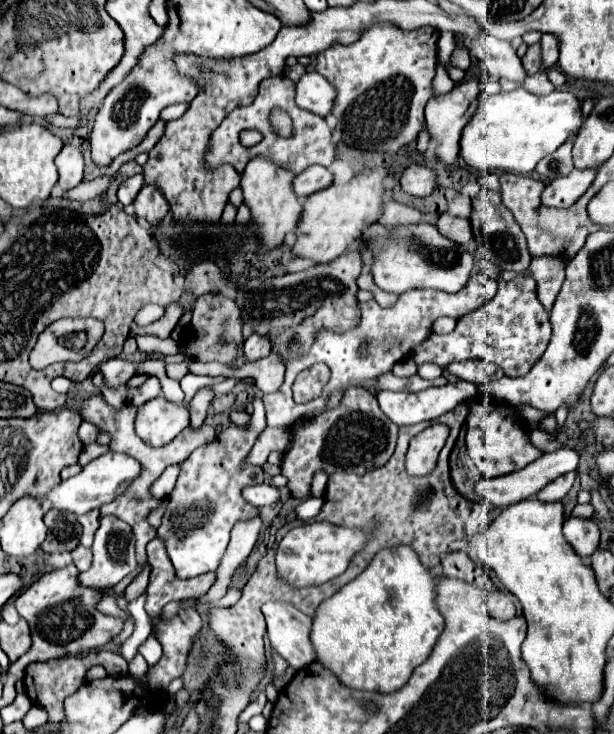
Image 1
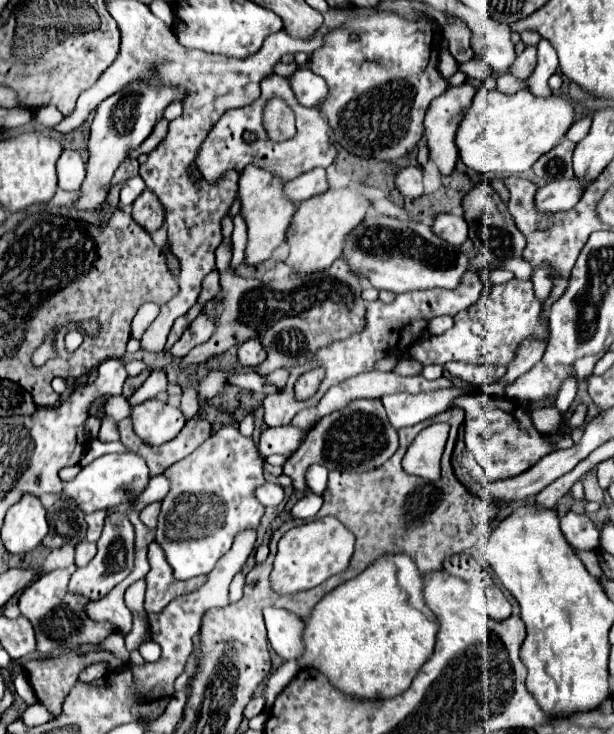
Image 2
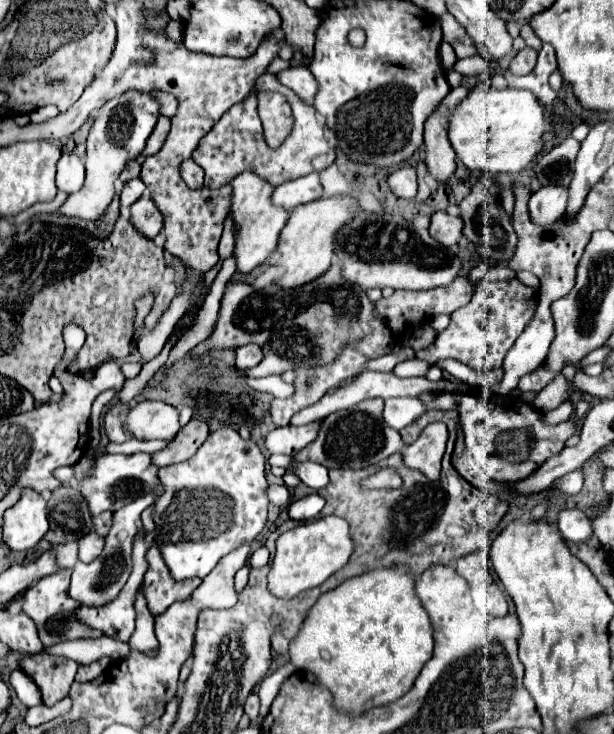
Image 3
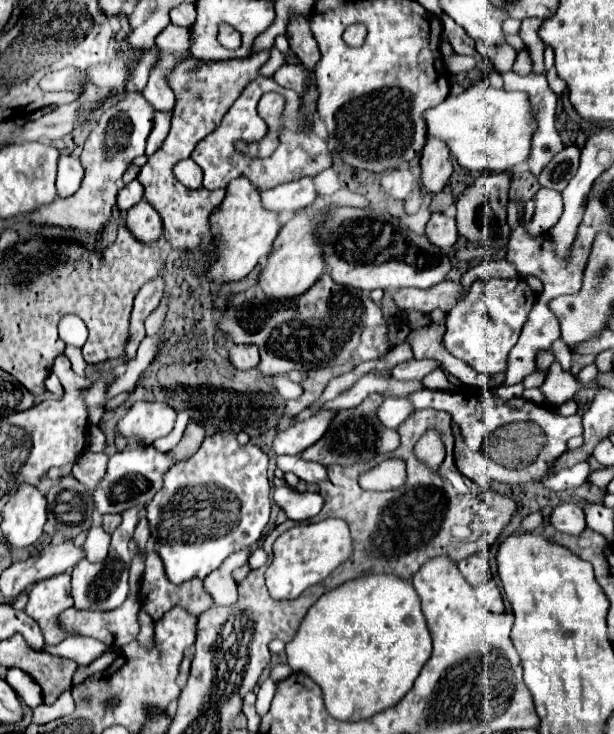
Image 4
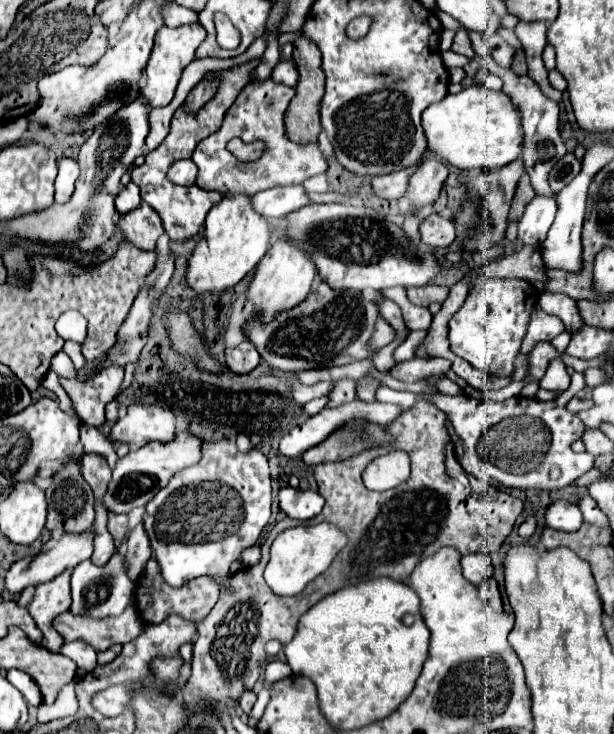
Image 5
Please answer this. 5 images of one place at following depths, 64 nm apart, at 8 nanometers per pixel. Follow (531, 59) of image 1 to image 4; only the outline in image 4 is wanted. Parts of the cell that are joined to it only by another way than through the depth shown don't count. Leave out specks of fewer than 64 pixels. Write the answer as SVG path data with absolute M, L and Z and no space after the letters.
M528 50L518 52L516 62L514 62L514 68L512 68L512 70L514 70L516 74L520 74L520 76L526 76L526 74L530 74L530 72L532 72L532 60L530 60Z

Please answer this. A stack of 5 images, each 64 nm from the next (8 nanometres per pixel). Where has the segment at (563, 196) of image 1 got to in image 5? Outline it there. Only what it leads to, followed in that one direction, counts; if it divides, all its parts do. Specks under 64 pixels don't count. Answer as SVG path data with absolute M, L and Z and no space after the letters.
M536 196L524 210L518 222L518 240L526 246L540 246L548 228L556 216L556 200L546 196Z

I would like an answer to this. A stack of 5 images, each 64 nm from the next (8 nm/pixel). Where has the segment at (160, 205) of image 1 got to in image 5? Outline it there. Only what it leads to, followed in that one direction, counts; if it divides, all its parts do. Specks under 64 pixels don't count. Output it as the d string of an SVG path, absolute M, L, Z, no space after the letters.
M142 202L136 210L124 214L118 226L124 238L140 250L154 250L156 240L164 234L160 216L146 202Z

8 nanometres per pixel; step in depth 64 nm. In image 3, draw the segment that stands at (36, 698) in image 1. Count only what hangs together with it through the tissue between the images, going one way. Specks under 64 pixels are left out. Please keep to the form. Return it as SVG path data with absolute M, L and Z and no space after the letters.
M38 652L34 656L26 656L20 660L20 668L32 676L36 686L42 692L42 702L46 706L62 700L76 676L78 662L62 656L50 656L46 652Z

